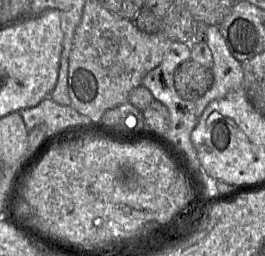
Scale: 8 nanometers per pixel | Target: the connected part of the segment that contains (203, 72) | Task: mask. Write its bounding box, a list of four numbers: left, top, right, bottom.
[174,59,213,102]

